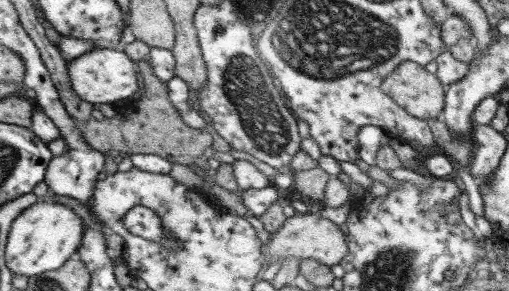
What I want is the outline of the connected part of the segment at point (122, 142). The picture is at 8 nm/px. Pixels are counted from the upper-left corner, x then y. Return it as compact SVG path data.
M144 59L139 61L139 70L145 87L145 95L138 100L138 107L132 115L122 114L121 118L115 116L103 118L100 121L96 121L93 117L90 117L88 121L80 121L72 117L85 143L92 149L104 153L113 149L124 152L125 155L156 154L172 163L202 165L198 163L198 159L202 159L206 149L211 149L214 145L212 135L205 129L196 129L184 122L183 115L171 101L167 83L156 77L150 62Z

